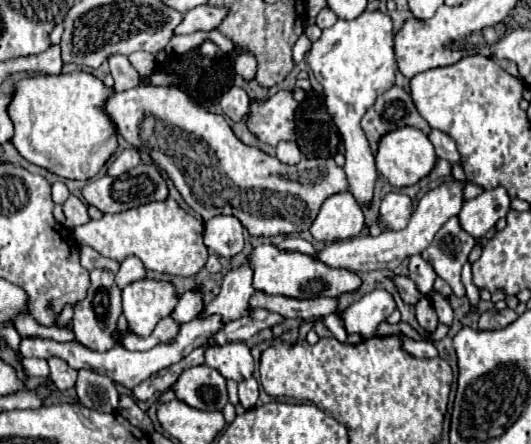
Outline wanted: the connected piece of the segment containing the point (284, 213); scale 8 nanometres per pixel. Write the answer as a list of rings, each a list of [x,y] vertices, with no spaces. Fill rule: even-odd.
[[[138,85],[122,93],[114,93],[106,101],[106,115],[112,119],[118,135],[122,135],[138,151],[144,151],[152,161],[168,173],[184,201],[202,215],[204,221],[214,215],[234,215],[248,229],[252,237],[272,237],[300,233],[312,225],[322,203],[334,195],[348,191],[348,179],[344,169],[336,165],[332,157],[312,157],[302,159],[298,165],[280,163],[276,157],[244,145],[232,133],[228,121],[220,115],[208,113],[202,105],[186,97],[178,87],[152,87]]]

